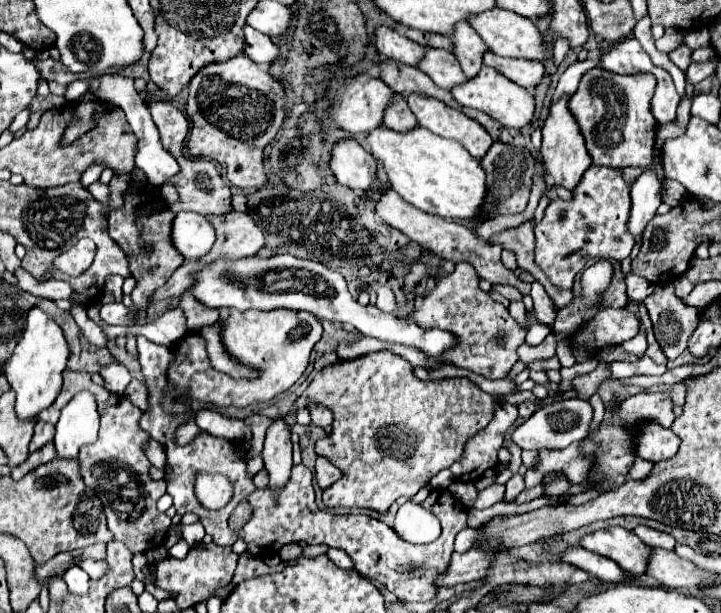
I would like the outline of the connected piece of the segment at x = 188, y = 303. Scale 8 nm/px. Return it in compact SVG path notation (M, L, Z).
M185 291L179 299L179 307L183 309L185 317L187 317L187 327L193 329L193 327L203 327L203 325L211 325L219 319L219 311L217 309L209 309L205 305L201 305L199 301L195 301L195 297Z

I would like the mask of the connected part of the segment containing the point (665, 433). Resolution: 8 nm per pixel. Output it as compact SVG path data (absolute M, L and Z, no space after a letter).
M643 423L635 435L635 455L653 463L673 457L679 449L679 437L669 431L659 423Z

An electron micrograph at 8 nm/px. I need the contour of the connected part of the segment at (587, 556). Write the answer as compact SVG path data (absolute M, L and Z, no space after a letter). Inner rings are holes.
M581 547L569 549L563 555L563 561L571 563L571 565L577 565L579 569L583 569L589 575L595 575L597 579L607 581L607 583L617 583L617 581L623 581L627 577L627 573L621 571L621 567L615 565L611 559L607 559L603 555L597 555L593 551L581 549Z

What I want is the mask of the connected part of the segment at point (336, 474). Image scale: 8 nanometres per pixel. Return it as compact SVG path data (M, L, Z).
M317 457L317 483L321 489L333 485L337 479L341 479L341 469L337 469L333 463L329 463L325 457Z

